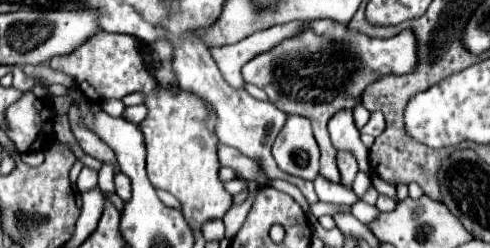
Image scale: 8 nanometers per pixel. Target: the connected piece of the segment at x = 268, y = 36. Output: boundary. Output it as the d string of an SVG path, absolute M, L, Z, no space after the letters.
M301 21L277 25L277 27L265 29L265 31L257 31L255 35L249 35L249 37L245 37L243 41L235 43L235 45L213 47L211 49L213 51L213 59L217 61L219 71L223 73L225 81L235 89L243 89L245 87L245 81L241 77L243 63L253 59L261 51L269 51L271 47L281 43L281 39L297 35L297 31L301 31L301 25L303 25Z

